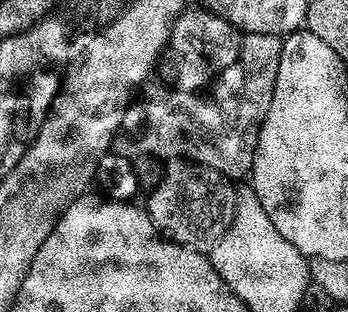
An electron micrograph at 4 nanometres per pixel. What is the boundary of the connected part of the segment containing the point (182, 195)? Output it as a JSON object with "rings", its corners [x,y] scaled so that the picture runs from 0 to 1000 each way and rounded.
{"rings":[[[489,510],[466,542],[466,577],[425,615],[422,673],[451,737],[500,779],[523,779],[552,804],[598,811],[647,756],[681,676],[681,612],[672,590],[635,548],[606,542],[580,522],[552,522],[543,510]]]}

